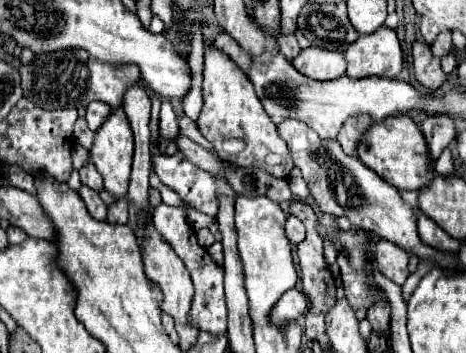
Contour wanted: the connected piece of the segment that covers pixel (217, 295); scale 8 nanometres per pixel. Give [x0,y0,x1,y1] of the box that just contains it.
[153,203,227,337]

